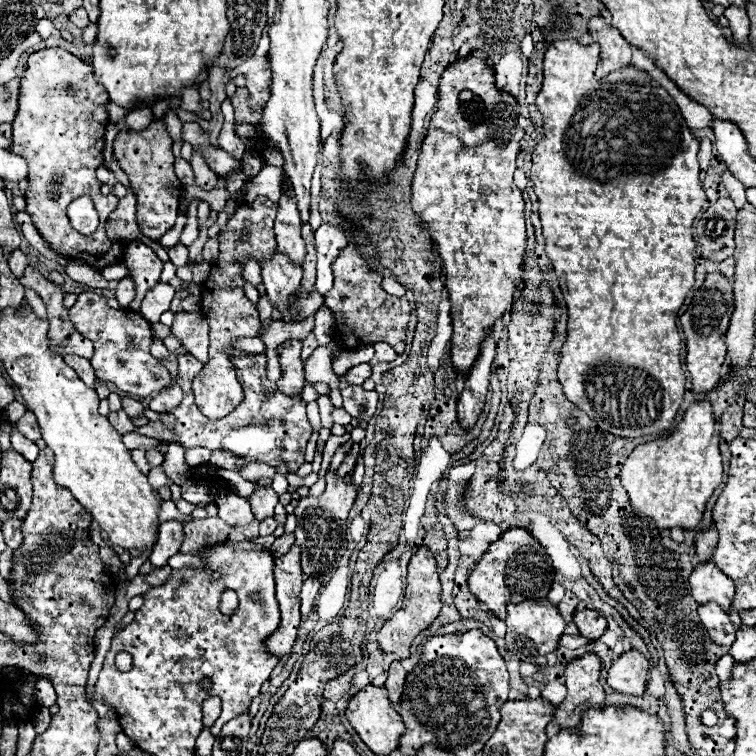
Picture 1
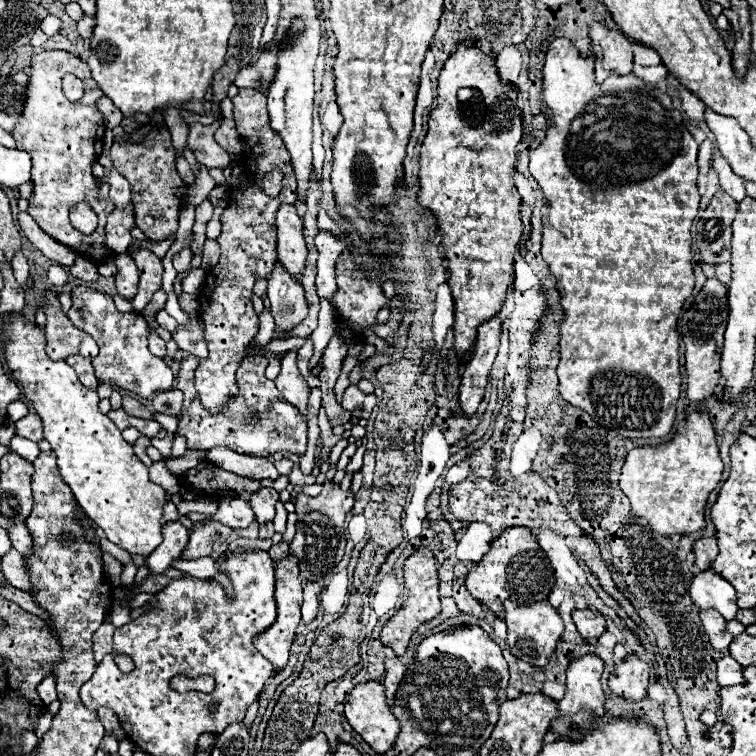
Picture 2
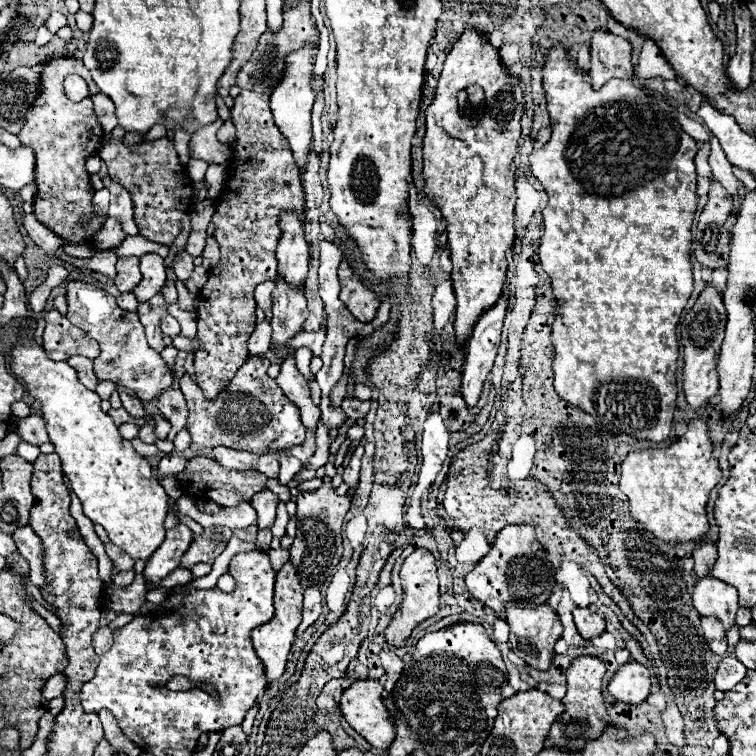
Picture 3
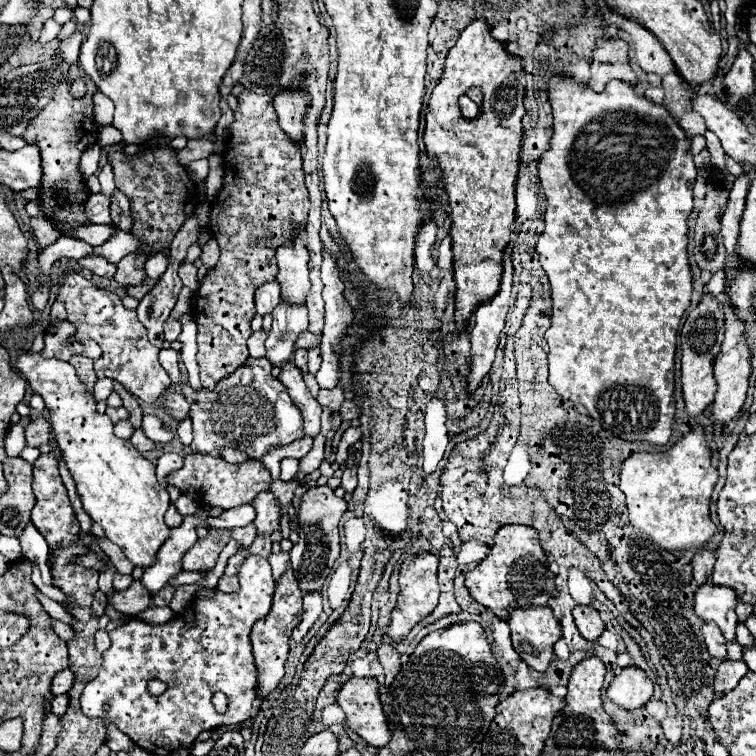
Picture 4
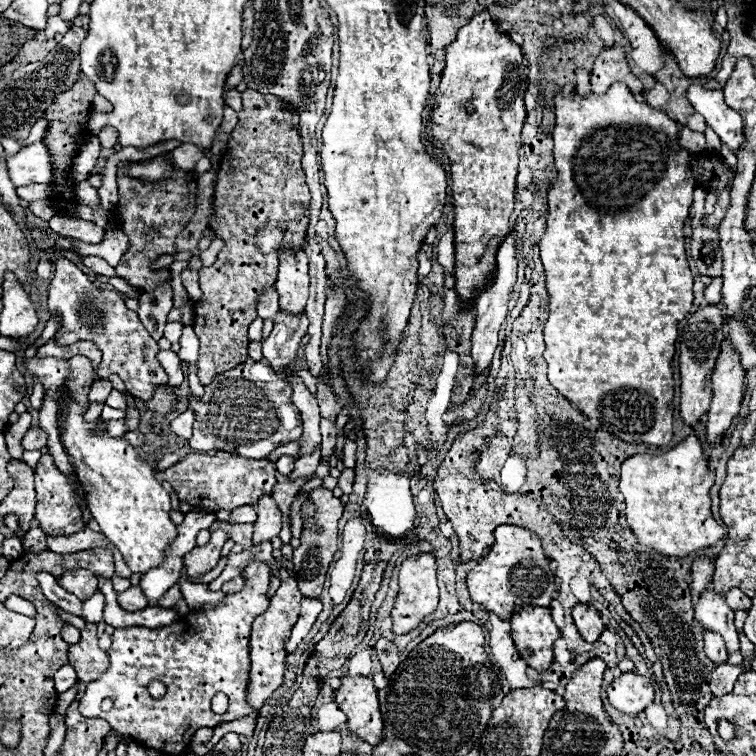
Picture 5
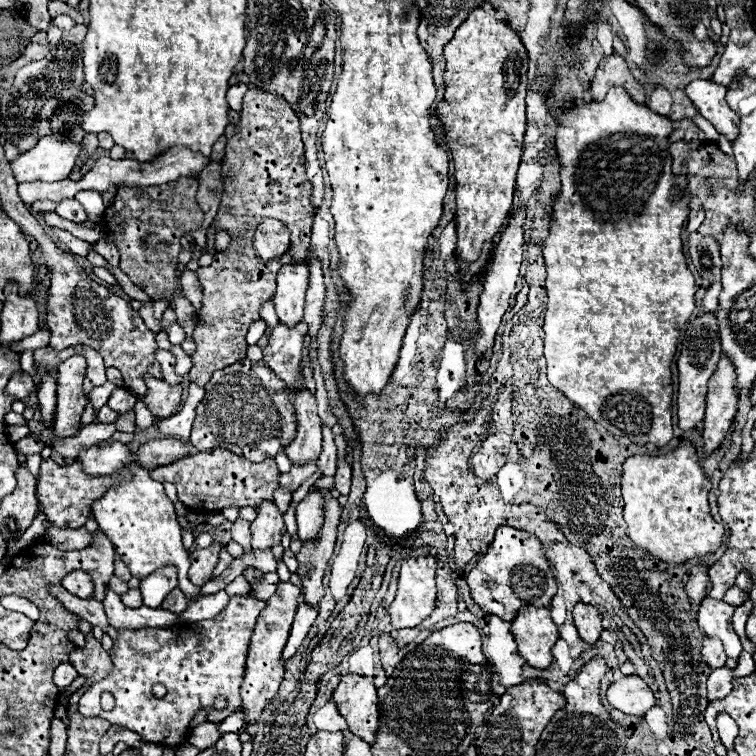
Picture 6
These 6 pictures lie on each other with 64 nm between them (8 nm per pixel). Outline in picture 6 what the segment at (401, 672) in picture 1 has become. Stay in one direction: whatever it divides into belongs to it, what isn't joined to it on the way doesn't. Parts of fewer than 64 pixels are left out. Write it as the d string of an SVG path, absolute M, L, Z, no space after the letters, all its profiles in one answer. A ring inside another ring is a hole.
M382 634L382 636L380 636L380 642L378 642L378 652L380 652L382 666L384 666L386 674L390 676L390 674L394 672L394 668L398 666L398 662L400 662L400 656L398 656L400 650L398 650L396 642L394 642L390 636Z

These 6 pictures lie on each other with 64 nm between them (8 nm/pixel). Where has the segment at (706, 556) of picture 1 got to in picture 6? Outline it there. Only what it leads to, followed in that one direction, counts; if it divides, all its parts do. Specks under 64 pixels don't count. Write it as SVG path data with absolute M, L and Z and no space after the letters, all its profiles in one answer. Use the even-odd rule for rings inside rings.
M694 566L690 570L690 580L686 584L686 592L688 592L688 598L694 606L698 606L710 592L710 576L708 576L708 566Z

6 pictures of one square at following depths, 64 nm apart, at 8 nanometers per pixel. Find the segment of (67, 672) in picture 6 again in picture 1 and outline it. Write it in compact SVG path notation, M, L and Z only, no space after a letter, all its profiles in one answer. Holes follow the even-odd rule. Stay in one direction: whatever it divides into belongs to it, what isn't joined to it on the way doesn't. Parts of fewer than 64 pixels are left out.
M44 678L38 680L38 682L36 682L36 690L34 690L34 694L36 694L38 704L44 706L44 708L54 706L54 702L56 702L56 692L54 692L50 680L44 680Z

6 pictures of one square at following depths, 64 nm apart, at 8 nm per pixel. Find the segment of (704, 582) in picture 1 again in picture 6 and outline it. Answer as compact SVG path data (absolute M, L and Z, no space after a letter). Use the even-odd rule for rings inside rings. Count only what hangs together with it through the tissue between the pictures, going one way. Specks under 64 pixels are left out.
M706 596L700 602L696 620L706 636L716 636L722 640L728 658L738 658L742 652L742 644L732 628L732 614L734 614L734 606Z

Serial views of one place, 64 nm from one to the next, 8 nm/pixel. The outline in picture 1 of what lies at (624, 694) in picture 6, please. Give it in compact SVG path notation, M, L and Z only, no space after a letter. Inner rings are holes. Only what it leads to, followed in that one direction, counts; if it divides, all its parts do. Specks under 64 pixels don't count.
M628 650L618 658L614 658L608 670L608 684L616 692L642 696L648 682L648 670L650 670L650 664L646 656L638 650Z

